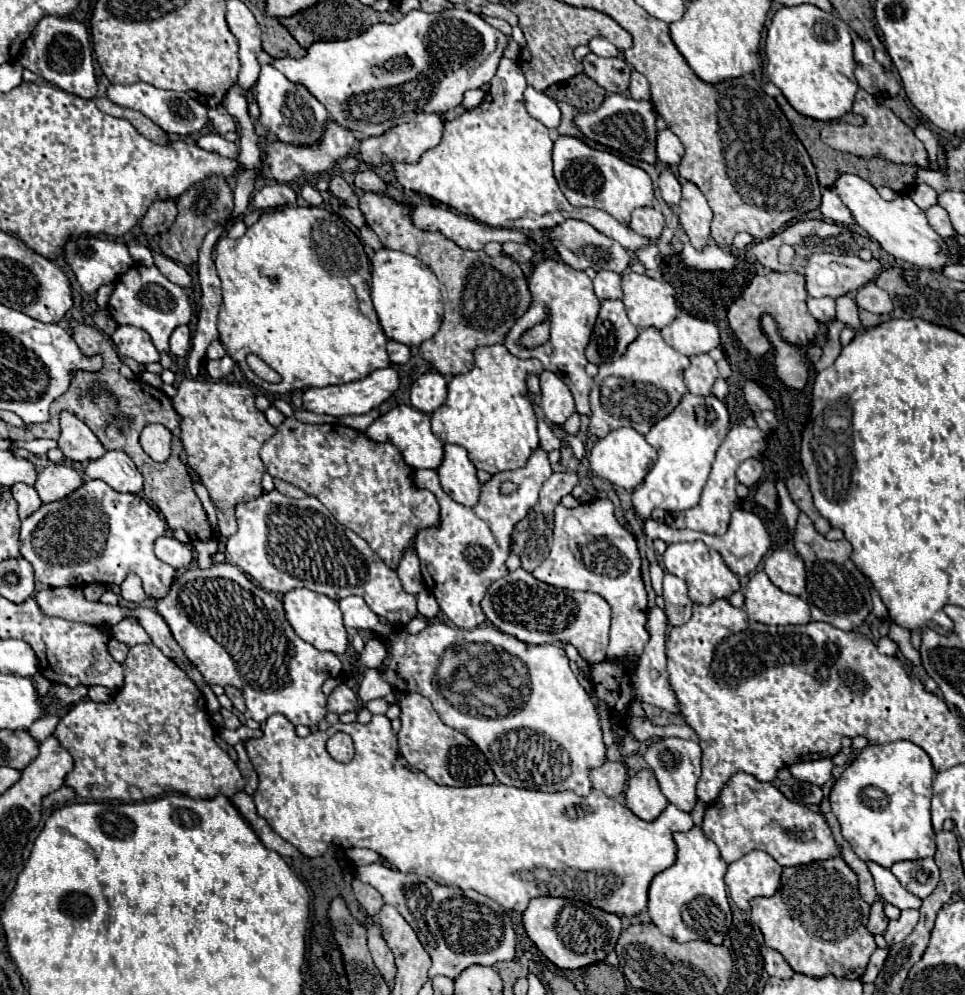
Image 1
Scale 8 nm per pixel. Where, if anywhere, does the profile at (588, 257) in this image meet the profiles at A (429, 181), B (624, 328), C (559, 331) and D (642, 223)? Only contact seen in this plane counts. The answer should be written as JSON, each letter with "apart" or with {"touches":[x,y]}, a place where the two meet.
{"A":{"touches":[595,229]},"B":"apart","C":{"touches":[571,265]},"D":"apart"}

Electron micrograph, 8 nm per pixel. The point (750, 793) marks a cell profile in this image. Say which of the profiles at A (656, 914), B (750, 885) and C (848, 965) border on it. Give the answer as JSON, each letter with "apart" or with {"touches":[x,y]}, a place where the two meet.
{"A":{"touches":[715,845]},"B":{"touches":[763,851]},"C":{"touches":[811,861]}}

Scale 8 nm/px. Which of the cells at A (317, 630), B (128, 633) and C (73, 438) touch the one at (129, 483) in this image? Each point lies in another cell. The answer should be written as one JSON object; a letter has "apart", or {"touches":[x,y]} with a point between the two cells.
{"A":"apart","B":"apart","C":{"touches":[98,457]}}

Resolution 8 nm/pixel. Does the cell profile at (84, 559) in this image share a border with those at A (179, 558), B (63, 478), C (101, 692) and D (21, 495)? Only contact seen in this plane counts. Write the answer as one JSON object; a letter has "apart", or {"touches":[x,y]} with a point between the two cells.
{"A":{"touches":[158,557]},"B":{"touches":[65,496]},"C":"apart","D":{"touches":[33,512]}}

